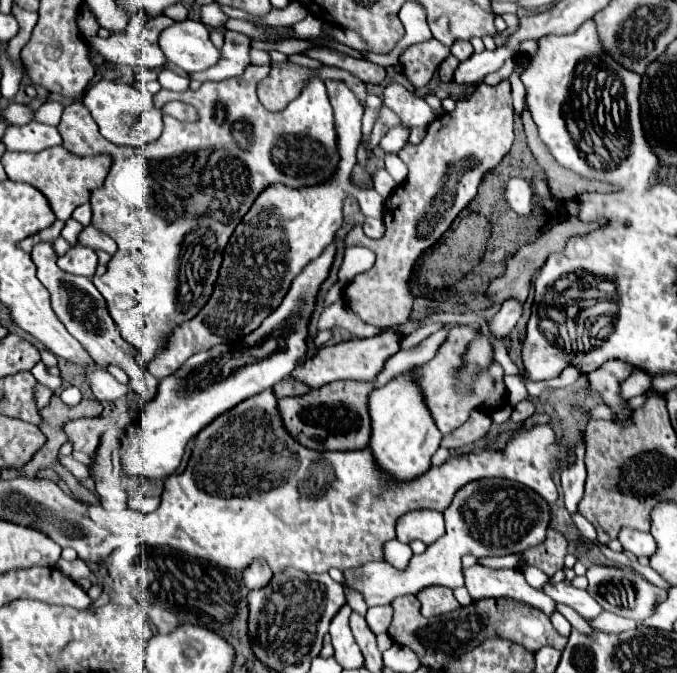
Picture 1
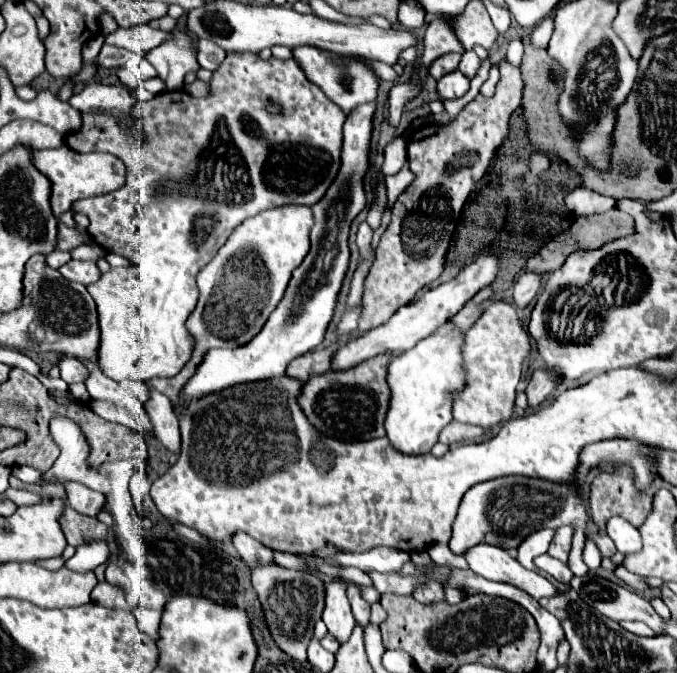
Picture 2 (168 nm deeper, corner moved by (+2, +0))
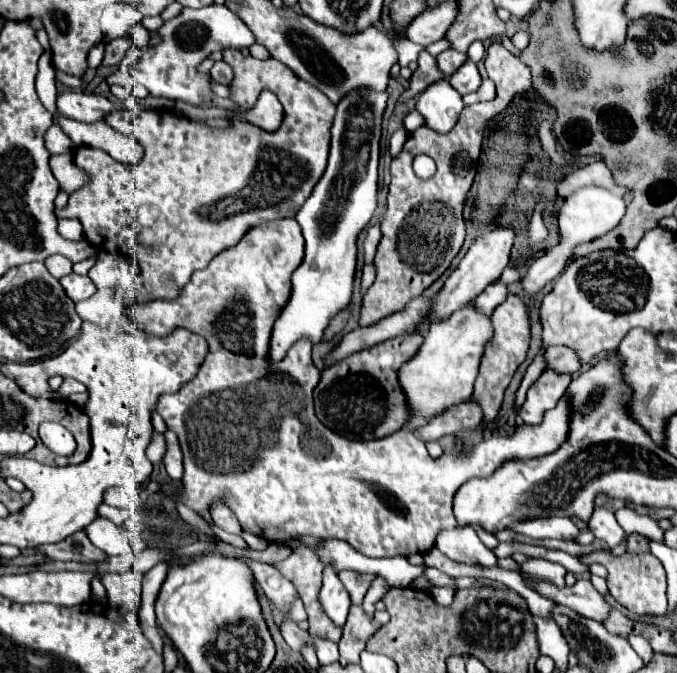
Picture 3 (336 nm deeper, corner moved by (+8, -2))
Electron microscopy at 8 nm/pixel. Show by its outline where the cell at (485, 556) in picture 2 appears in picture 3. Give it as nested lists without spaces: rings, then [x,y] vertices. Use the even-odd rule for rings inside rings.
[[[453,528],[449,532],[441,532],[435,548],[459,564],[499,566],[495,552],[483,544],[473,528]]]

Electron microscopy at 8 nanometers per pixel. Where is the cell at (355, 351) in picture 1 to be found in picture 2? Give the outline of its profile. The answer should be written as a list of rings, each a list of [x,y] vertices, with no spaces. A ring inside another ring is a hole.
[[[481,254],[481,256],[477,256],[477,258],[475,258],[471,264],[467,264],[453,280],[449,280],[449,282],[437,286],[437,288],[427,290],[419,300],[415,300],[415,302],[411,302],[411,304],[399,308],[399,310],[391,316],[391,320],[389,320],[387,324],[377,326],[375,330],[369,330],[369,332],[365,332],[363,336],[359,336],[357,340],[353,340],[353,342],[349,342],[347,346],[343,346],[343,348],[335,354],[335,358],[333,358],[333,362],[331,362],[331,368],[335,368],[335,370],[347,370],[347,368],[357,366],[357,364],[363,362],[363,360],[369,360],[369,358],[377,356],[377,354],[387,354],[387,352],[391,352],[393,356],[403,354],[405,350],[413,348],[419,340],[423,340],[423,338],[427,338],[431,332],[435,332],[435,330],[437,330],[441,324],[445,324],[449,318],[453,318],[453,316],[465,306],[465,302],[469,302],[481,288],[489,286],[489,284],[495,280],[497,270],[499,270],[499,258],[497,258],[497,256],[491,256],[491,254]]]

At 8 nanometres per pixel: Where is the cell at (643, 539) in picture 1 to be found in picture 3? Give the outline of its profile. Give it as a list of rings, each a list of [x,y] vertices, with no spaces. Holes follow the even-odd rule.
[[[597,508],[593,512],[593,516],[589,520],[589,530],[593,532],[595,538],[607,542],[609,548],[619,546],[625,540],[625,530],[615,520],[615,514],[605,508]]]

